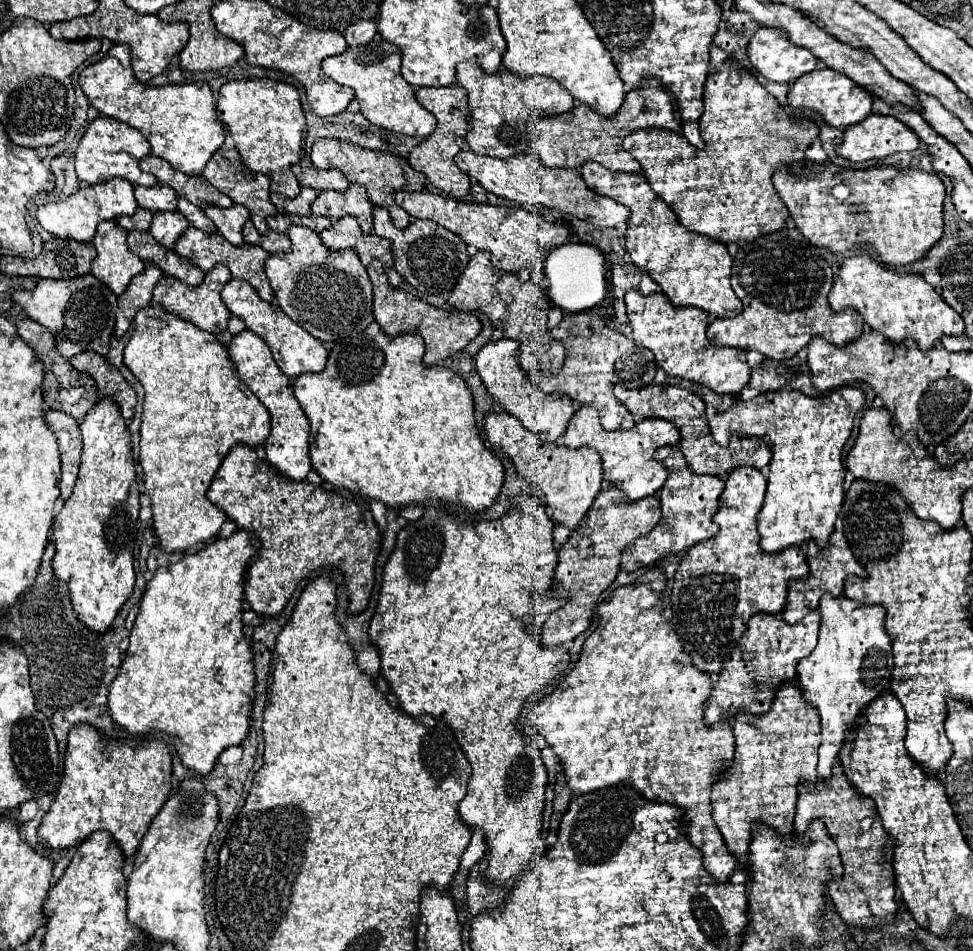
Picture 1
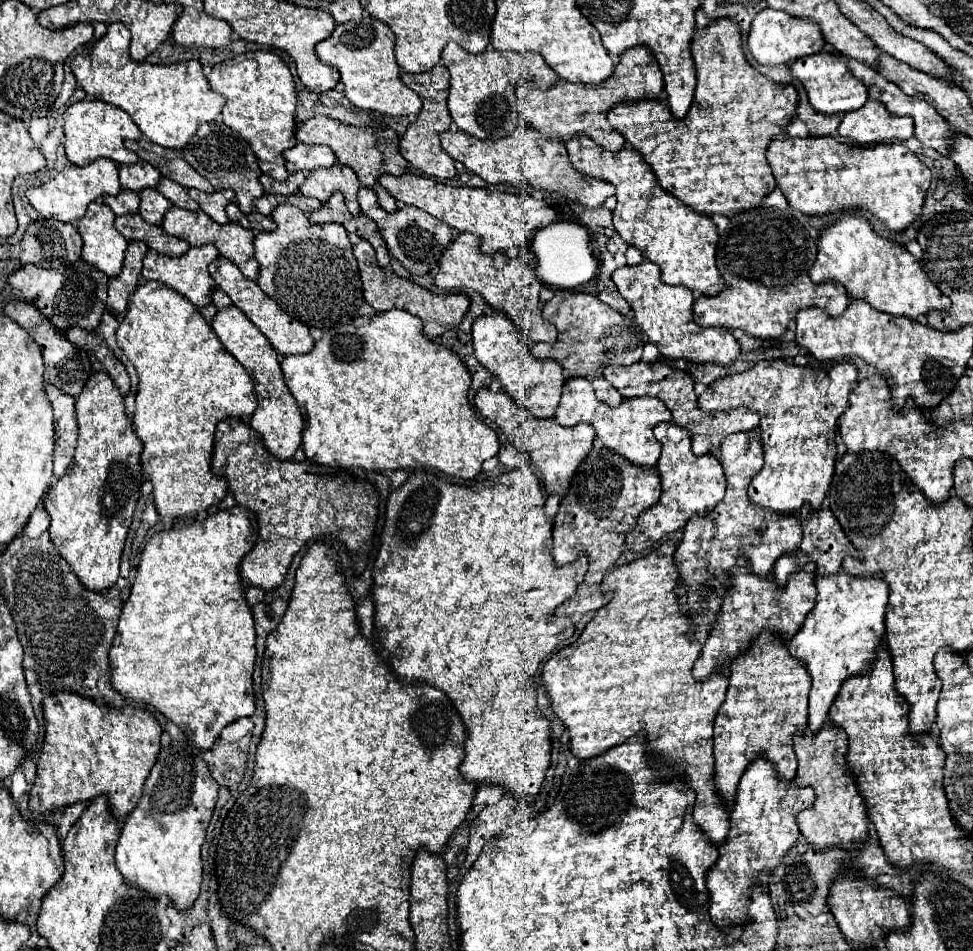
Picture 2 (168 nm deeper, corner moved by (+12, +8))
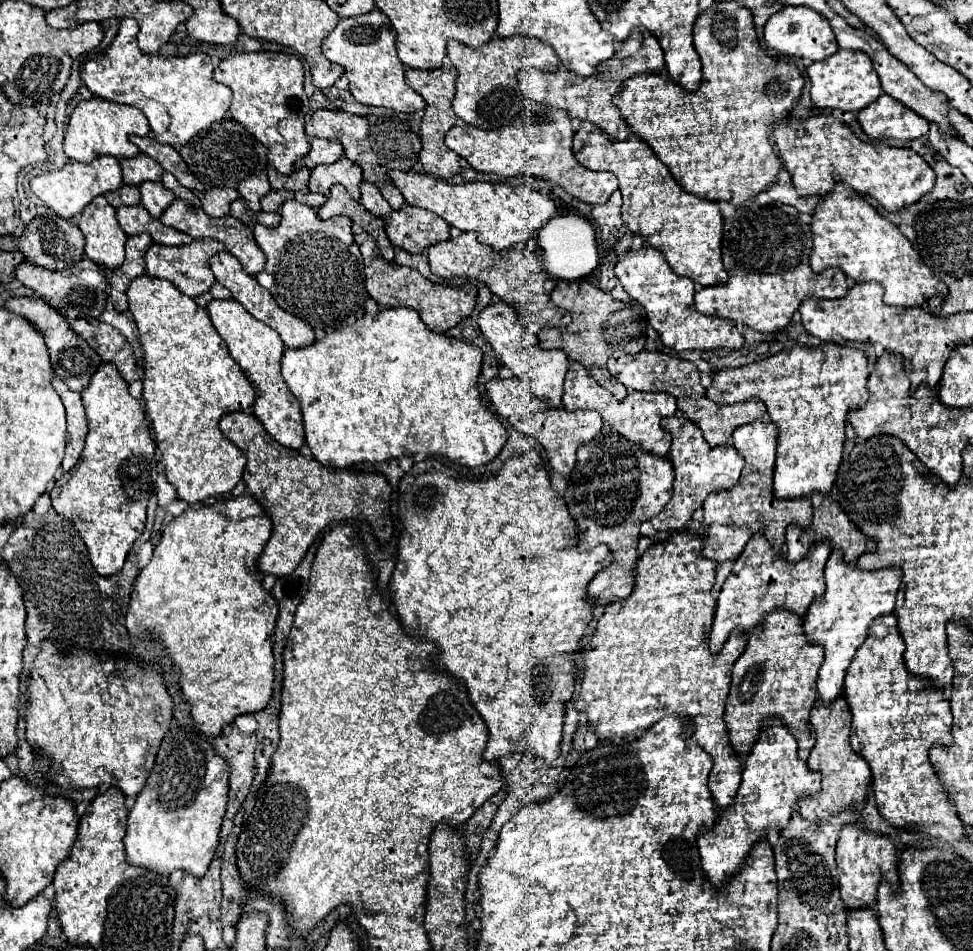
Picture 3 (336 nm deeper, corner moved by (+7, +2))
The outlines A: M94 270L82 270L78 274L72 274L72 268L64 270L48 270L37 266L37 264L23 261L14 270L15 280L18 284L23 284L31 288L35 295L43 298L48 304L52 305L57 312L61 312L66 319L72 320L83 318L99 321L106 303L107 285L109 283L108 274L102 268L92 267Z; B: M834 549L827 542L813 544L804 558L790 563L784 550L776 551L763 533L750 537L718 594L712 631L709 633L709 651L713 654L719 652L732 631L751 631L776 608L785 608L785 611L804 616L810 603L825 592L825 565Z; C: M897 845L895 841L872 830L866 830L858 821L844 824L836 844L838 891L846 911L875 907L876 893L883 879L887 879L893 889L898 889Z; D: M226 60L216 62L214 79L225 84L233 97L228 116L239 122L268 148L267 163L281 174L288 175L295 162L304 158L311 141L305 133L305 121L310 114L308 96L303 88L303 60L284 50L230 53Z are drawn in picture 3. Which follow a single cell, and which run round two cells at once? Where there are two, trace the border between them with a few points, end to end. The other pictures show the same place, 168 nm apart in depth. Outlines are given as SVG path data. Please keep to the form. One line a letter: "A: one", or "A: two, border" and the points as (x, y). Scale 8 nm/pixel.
A: one
B: one
C: one
D: one

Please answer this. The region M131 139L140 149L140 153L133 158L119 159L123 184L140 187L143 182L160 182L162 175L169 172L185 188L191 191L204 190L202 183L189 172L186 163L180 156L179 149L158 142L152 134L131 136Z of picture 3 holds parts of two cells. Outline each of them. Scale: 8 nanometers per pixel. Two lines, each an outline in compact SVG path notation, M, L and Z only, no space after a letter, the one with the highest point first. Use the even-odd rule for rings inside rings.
M152 134L147 136L131 136L132 142L138 146L140 153L147 154L162 166L165 172L169 172L182 186L192 190L203 191L204 187L196 177L189 172L186 163L180 156L179 149L169 144L162 144L153 138Z
M139 153L133 158L119 159L122 174L123 184L127 186L139 186L143 182L160 182L162 175L165 174L162 166L147 156L147 154Z

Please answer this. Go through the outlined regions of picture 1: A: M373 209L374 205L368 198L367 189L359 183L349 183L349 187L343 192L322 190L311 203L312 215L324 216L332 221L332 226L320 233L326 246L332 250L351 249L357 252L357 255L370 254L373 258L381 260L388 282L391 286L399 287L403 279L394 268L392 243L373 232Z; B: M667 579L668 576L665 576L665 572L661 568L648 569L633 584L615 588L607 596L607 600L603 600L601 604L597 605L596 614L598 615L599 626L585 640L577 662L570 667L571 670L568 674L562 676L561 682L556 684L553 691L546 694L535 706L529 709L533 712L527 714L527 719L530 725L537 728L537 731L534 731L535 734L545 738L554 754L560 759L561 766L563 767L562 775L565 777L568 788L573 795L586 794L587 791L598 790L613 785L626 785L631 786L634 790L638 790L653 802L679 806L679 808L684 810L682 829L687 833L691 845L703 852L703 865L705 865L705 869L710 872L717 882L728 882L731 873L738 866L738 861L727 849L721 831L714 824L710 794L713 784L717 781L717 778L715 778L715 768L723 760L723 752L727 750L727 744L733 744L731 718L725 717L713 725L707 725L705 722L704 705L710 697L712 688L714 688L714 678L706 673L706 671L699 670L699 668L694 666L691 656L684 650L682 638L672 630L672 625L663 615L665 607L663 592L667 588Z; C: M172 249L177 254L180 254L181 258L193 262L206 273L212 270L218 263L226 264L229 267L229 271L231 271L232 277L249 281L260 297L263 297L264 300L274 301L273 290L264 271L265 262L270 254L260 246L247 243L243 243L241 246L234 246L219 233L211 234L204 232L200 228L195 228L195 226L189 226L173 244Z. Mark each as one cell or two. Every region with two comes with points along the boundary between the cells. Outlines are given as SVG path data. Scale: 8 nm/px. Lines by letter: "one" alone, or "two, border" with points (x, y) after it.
A: two, border (332, 221), (343, 215), (350, 214), (366, 233), (372, 232)
B: one
C: one

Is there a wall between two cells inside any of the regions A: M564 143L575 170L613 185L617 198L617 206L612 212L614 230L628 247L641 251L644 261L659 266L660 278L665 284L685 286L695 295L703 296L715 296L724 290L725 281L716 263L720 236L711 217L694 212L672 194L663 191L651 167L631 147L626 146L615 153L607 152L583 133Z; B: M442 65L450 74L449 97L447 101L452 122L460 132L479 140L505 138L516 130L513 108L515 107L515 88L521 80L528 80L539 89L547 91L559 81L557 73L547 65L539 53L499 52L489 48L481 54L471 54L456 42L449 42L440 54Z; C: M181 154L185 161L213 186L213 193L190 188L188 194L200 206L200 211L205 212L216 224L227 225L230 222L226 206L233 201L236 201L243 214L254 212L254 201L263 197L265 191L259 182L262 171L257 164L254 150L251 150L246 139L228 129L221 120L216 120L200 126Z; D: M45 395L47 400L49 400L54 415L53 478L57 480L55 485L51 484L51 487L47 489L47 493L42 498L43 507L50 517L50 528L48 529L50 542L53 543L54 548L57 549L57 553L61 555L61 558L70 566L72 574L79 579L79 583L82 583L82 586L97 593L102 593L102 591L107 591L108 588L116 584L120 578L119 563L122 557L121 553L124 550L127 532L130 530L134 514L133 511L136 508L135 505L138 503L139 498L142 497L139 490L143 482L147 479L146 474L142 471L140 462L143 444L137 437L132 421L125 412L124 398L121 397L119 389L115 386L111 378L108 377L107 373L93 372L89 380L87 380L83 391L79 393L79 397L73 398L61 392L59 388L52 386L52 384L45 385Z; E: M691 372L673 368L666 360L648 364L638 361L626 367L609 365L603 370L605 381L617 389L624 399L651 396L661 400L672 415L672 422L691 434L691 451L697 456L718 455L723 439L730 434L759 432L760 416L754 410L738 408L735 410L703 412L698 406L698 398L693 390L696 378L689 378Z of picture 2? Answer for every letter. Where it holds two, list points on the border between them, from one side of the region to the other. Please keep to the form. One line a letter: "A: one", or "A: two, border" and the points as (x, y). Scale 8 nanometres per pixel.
A: one
B: one
C: two, border (214, 191), (230, 189), (234, 193), (236, 200)
D: two, border (76, 398), (74, 413), (77, 425), (77, 442), (70, 464), (63, 475), (57, 480)
E: one

